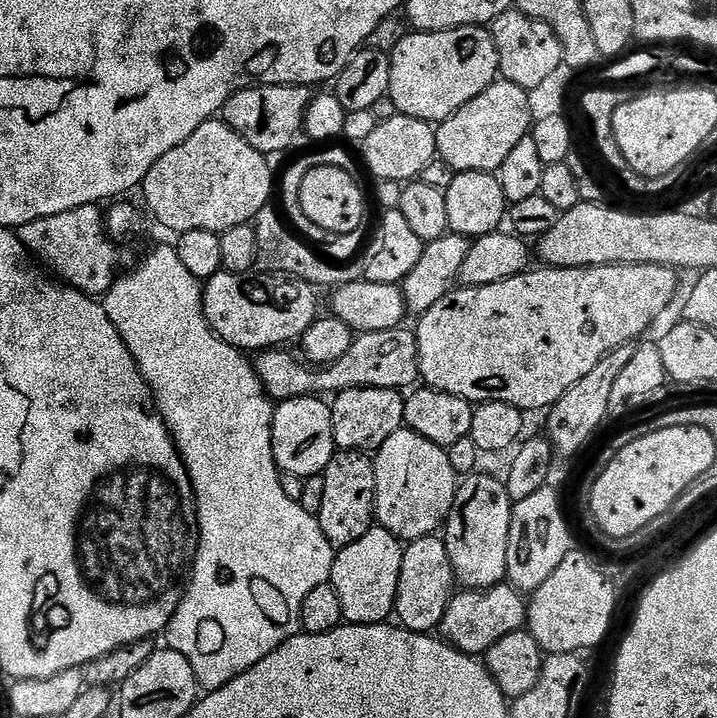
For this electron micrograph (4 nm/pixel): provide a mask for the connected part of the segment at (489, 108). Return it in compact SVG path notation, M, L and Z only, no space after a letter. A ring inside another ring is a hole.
M497 78L474 102L466 102L450 118L441 120L435 129L439 159L453 172L491 172L495 174L506 162L506 157L514 151L514 146L522 142L532 131L532 100L529 89L514 86L514 82Z

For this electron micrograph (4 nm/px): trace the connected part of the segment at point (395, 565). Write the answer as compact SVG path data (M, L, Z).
M373 526L358 542L337 551L330 583L338 594L338 602L342 602L347 623L382 624L395 613L403 553L401 541L379 526Z

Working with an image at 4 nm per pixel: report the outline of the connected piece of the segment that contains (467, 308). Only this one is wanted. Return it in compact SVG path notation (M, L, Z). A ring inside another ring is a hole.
M599 264L593 268L540 266L537 272L520 272L514 278L490 286L457 287L434 302L419 317L420 325L415 325L420 380L439 392L471 400L473 405L506 402L528 414L535 408L551 409L606 354L643 337L640 335L671 306L676 296L676 276L673 269L663 268L661 264Z

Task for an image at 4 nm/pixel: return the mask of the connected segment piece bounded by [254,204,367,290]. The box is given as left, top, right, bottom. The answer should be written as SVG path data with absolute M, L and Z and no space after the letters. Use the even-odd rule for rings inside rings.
M269 204L263 207L256 215L254 226L258 245L255 269L263 275L285 275L289 279L305 281L320 290L323 288L330 290L364 280L367 265L363 256L357 257L356 262L344 267L334 266L322 260L299 235L287 226L279 209L277 207L275 209L275 205Z

